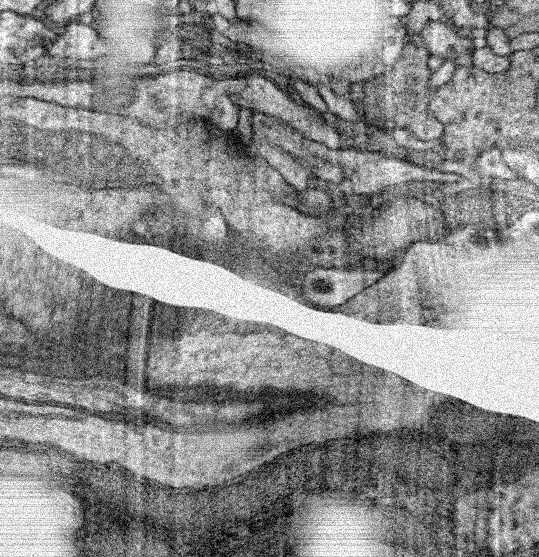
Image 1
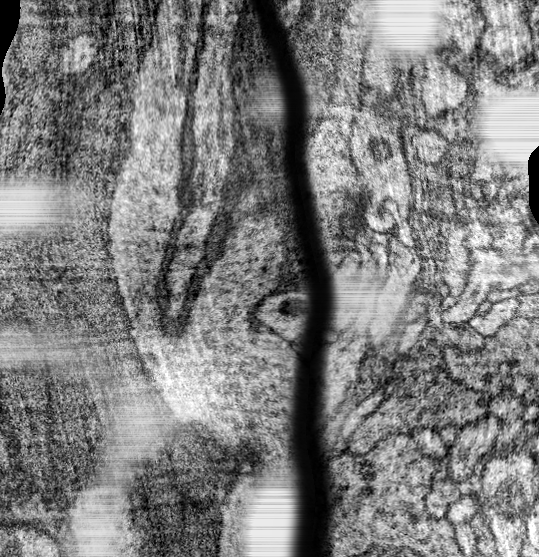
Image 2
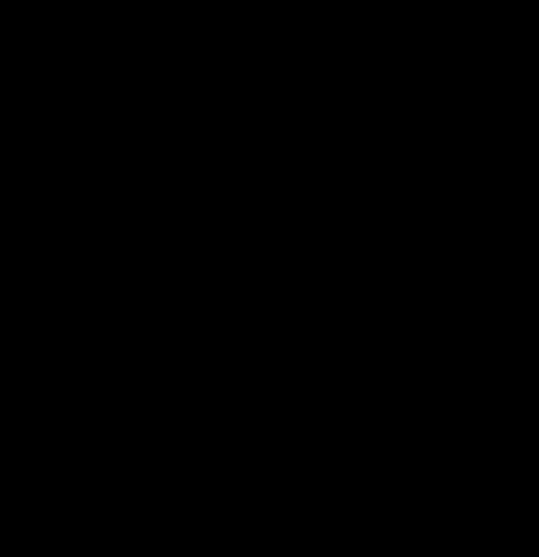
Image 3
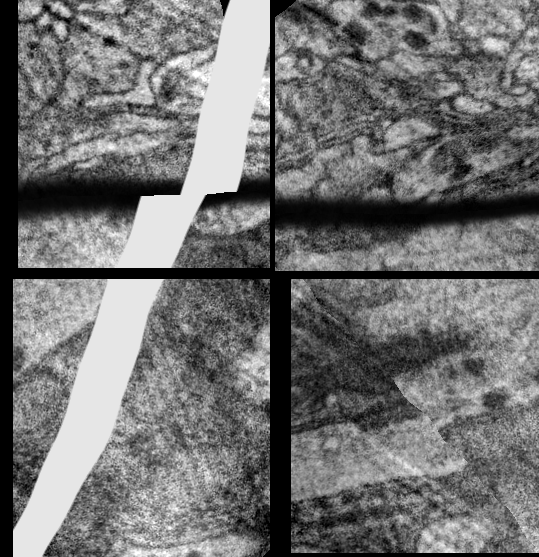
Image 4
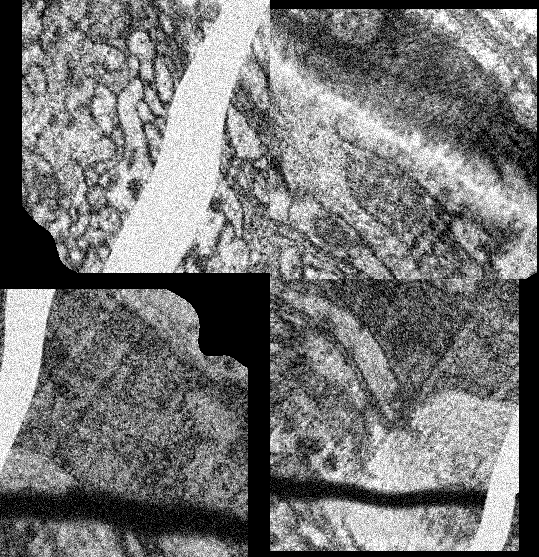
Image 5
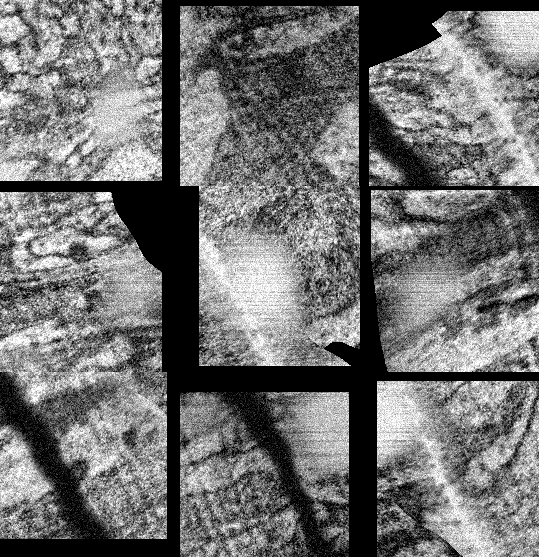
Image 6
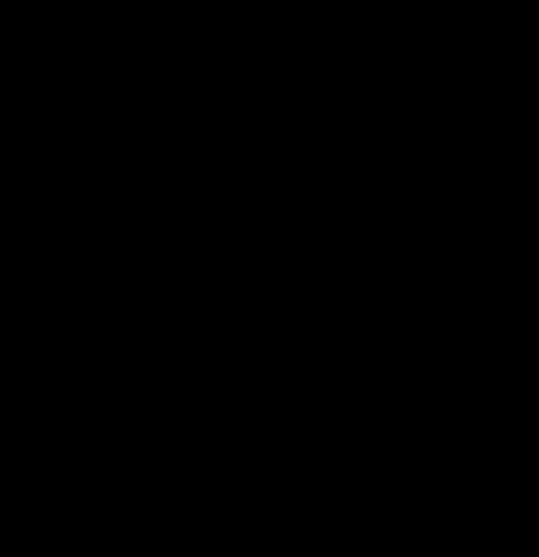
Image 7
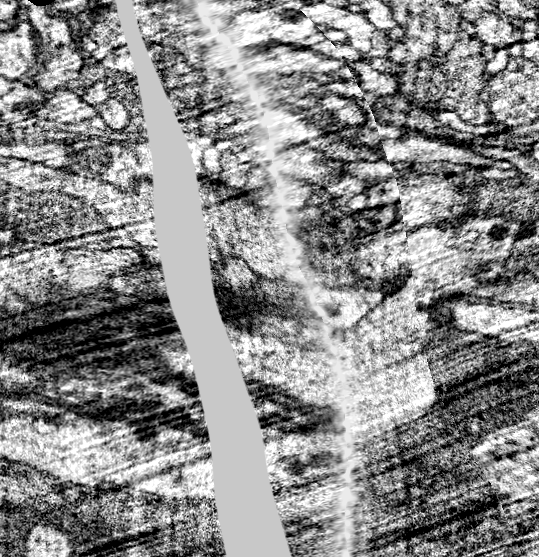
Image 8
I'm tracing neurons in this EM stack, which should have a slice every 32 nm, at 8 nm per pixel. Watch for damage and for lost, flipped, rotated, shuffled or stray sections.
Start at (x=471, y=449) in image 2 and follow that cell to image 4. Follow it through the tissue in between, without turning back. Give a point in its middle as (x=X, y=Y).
(x=30, y=0)

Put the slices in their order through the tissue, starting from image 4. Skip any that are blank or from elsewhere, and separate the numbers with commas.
4, 6, 5, 8, 1, 2

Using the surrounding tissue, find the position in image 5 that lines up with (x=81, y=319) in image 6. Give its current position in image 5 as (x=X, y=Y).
(x=299, y=426)

